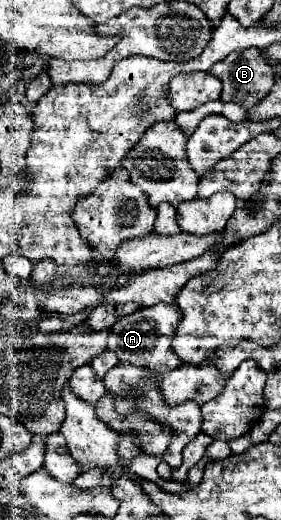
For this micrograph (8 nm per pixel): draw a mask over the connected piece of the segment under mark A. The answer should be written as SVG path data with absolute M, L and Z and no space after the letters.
M158 303L148 309L138 309L132 315L122 317L120 321L116 321L116 325L110 327L112 337L108 337L108 349L112 349L120 357L120 361L128 361L128 365L140 365L152 371L164 371L164 369L172 371L182 363L172 353L170 347L178 321L180 321L180 309L176 305Z

